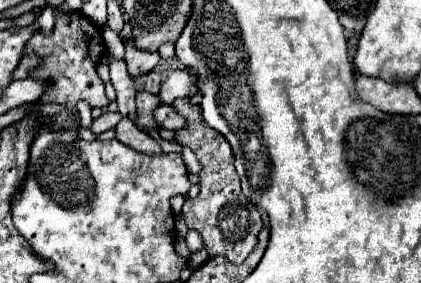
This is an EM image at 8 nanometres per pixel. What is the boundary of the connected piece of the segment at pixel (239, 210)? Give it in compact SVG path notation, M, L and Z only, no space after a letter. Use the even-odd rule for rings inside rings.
M179 97L173 101L173 107L187 121L183 129L175 131L175 141L183 147L189 147L197 155L199 163L203 165L203 171L199 175L201 191L195 199L185 199L181 217L189 229L195 229L203 237L209 257L223 255L233 265L241 265L259 241L259 231L263 229L261 213L241 191L239 175L233 167L233 151L227 145L227 139L215 129L207 127L207 123L199 113L199 105L191 105L189 97L185 99ZM219 217L221 217L221 223L219 223Z

